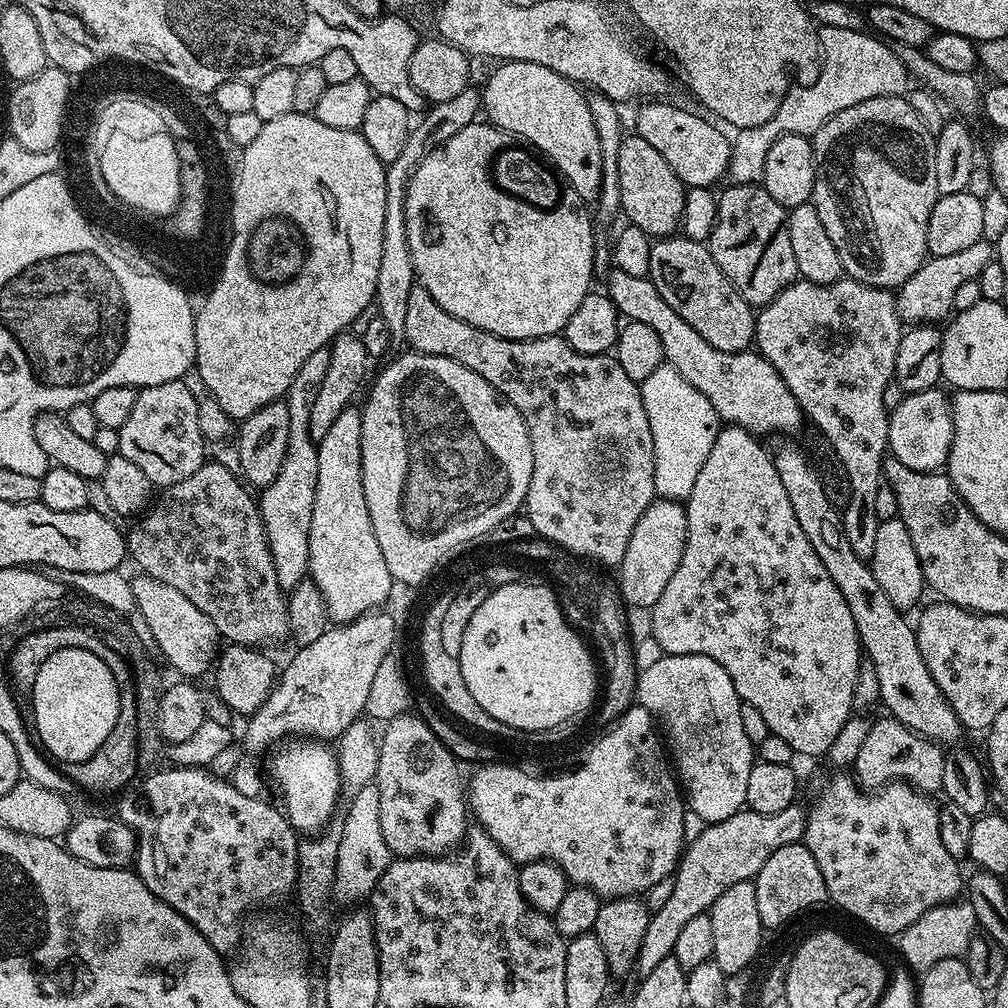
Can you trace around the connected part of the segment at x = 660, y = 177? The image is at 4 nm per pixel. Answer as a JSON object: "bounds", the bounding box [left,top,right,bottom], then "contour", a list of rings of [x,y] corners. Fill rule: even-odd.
{"bounds":[618,134,686,238],"contour":[[[628,134],[618,146],[618,190],[623,219],[647,236],[668,238],[680,228],[686,186],[646,138]]]}

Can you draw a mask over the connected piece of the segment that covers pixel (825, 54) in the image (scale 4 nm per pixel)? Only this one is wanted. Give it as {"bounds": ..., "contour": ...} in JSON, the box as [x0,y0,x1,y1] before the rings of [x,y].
{"bounds":[726,26,910,184],"contour":[[[823,26],[818,32],[820,38],[820,73],[812,84],[789,87],[788,93],[778,102],[778,110],[762,126],[750,126],[739,129],[732,140],[732,160],[728,164],[726,180],[733,184],[760,184],[764,179],[766,154],[770,154],[770,146],[778,142],[786,134],[798,134],[809,138],[815,136],[834,114],[842,114],[842,110],[850,110],[850,106],[858,106],[858,102],[870,102],[870,98],[883,96],[904,96],[910,88],[910,73],[905,64],[894,54],[891,43],[885,42],[875,34],[864,30],[846,30],[842,26]]]}

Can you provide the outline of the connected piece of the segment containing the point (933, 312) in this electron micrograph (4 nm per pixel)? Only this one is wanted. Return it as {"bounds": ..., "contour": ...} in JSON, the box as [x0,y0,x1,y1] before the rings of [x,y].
{"bounds":[895,238,993,326],"contour":[[[982,238],[967,250],[958,250],[958,254],[932,256],[925,259],[924,265],[914,274],[910,274],[910,278],[906,278],[906,282],[895,289],[896,309],[901,321],[912,326],[947,321],[954,312],[954,290],[958,290],[962,282],[980,276],[984,267],[993,258],[993,241]]]}

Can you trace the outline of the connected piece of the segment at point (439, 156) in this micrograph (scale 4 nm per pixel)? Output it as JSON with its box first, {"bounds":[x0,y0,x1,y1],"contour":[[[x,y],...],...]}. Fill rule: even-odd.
{"bounds":[404,122,598,340],"contour":[[[477,122],[466,126],[466,130],[458,130],[458,134],[454,134],[454,138],[450,138],[444,147],[436,148],[430,154],[426,154],[426,158],[422,158],[422,162],[416,167],[408,183],[404,199],[404,213],[406,214],[404,225],[406,226],[406,242],[410,246],[410,258],[414,262],[419,287],[424,288],[426,294],[430,294],[430,298],[434,298],[434,302],[438,302],[438,306],[446,310],[446,314],[454,318],[462,318],[462,322],[478,330],[486,330],[490,334],[507,340],[533,340],[563,333],[566,322],[570,322],[570,314],[574,314],[574,310],[578,310],[578,302],[586,298],[586,294],[593,287],[592,276],[594,277],[598,241],[592,233],[593,213],[589,205],[581,200],[579,194],[572,188],[565,187],[560,203],[555,208],[546,209],[527,204],[525,200],[504,192],[492,181],[490,162],[495,160],[501,150],[506,147],[506,141],[510,135],[511,133],[502,132],[497,124]]]}

